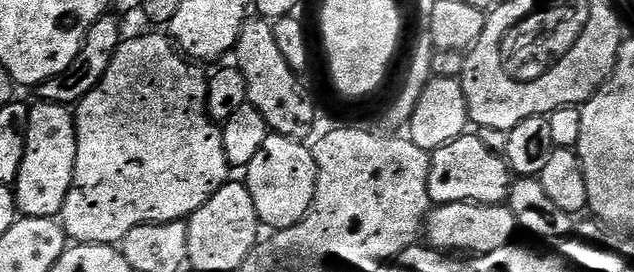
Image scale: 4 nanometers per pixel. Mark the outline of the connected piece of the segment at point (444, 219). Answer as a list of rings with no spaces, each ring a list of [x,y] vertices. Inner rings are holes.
[[[442,203],[429,210],[426,220],[427,242],[441,253],[494,253],[494,249],[502,249],[517,235],[514,213],[498,203]]]

